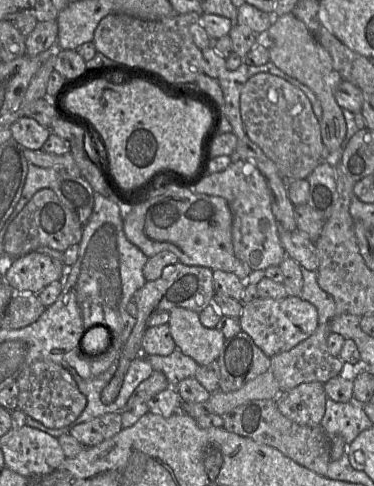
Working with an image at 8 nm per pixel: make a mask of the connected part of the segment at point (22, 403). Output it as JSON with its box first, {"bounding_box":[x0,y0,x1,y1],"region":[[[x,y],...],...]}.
{"bounding_box":[16,361,86,428],"region":[[[35,361],[16,380],[19,389],[17,408],[48,428],[69,425],[84,411],[86,396],[79,390],[71,373],[51,361]]]}

